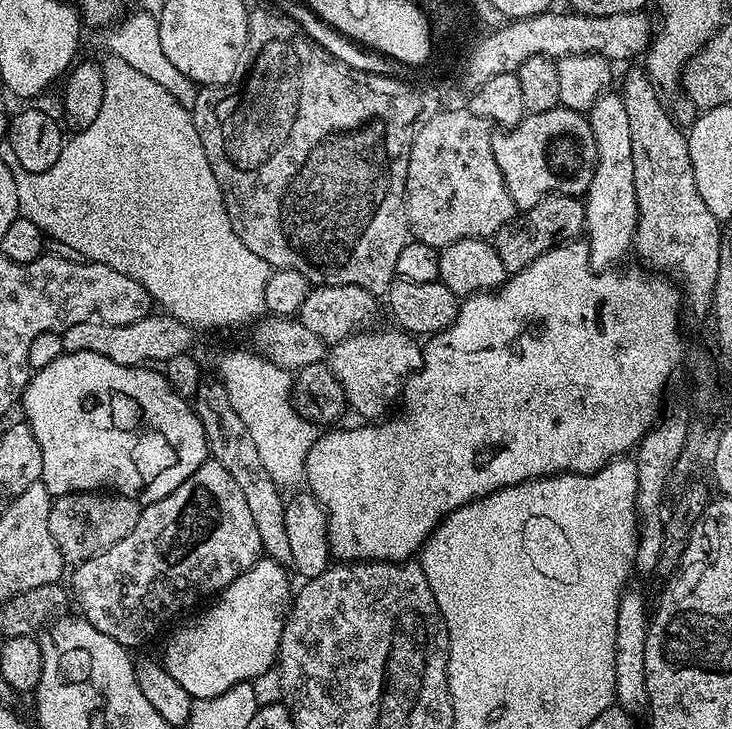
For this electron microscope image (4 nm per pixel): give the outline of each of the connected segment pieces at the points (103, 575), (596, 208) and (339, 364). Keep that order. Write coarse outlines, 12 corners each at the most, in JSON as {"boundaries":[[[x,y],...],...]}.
{"boundaries":[[[209,458],[71,569],[79,615],[135,650],[261,556]],[[619,91],[586,113],[596,169],[584,200],[592,266],[634,248],[638,198]],[[399,327],[331,345],[349,409],[376,422],[424,364]]]}

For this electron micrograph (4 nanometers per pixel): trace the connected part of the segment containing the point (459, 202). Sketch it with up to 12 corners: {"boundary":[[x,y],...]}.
{"boundary":[[467,107],[418,130],[404,201],[442,249],[492,238],[518,209],[493,125]]}

